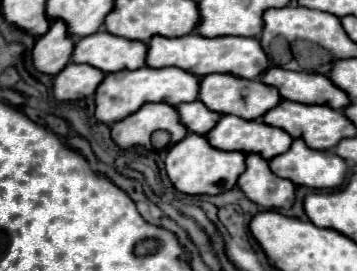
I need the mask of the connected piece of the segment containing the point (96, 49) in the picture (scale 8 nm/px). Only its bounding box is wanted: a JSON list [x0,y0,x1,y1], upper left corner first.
[73,32,147,74]

